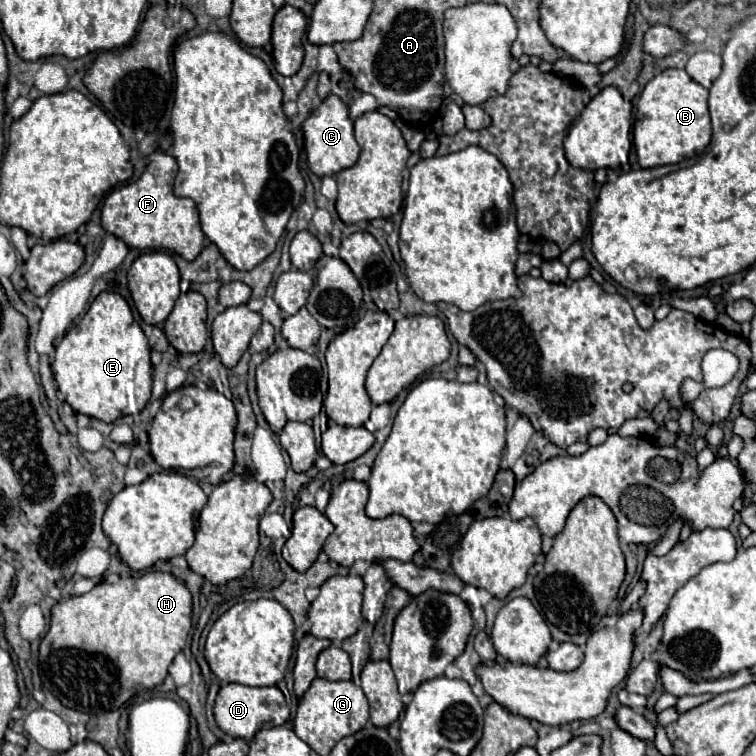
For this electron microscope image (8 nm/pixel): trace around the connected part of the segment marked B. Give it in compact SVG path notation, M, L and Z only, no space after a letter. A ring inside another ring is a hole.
M664 69L650 79L640 93L632 141L638 153L640 167L658 167L680 163L700 155L712 137L708 113L708 89L692 81L684 69Z

